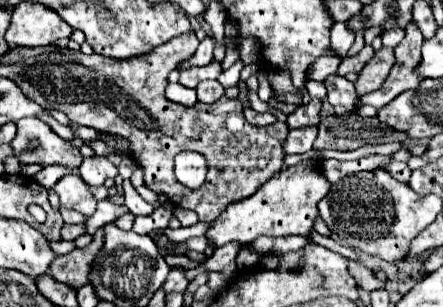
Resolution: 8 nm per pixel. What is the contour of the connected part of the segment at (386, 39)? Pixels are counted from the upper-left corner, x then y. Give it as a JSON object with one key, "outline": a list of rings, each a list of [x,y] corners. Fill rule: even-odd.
{"outline":[[[391,28],[382,34],[383,46],[395,47],[405,36],[405,28]]]}

